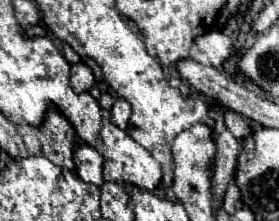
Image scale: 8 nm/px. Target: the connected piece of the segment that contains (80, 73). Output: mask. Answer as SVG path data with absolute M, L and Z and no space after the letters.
M85 63L71 65L71 87L73 87L77 93L89 91L93 85L95 85L93 73L91 73L91 69L89 69Z

